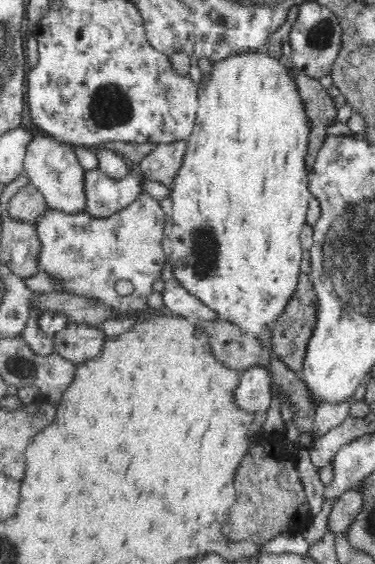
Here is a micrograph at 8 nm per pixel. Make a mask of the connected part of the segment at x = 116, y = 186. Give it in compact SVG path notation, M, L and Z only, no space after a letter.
M137 166L120 180L110 178L99 168L84 170L85 210L98 218L122 210L136 200L141 190L140 178L143 177Z

